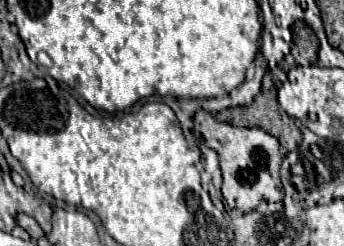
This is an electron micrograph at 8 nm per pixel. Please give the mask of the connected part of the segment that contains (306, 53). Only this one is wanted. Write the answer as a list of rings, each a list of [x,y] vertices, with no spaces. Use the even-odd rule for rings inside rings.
[[[295,24],[292,30],[307,30],[306,37],[304,33],[301,33],[299,37],[293,38],[291,42],[291,54],[297,65],[315,64],[318,56],[319,41],[313,30],[307,24]]]

